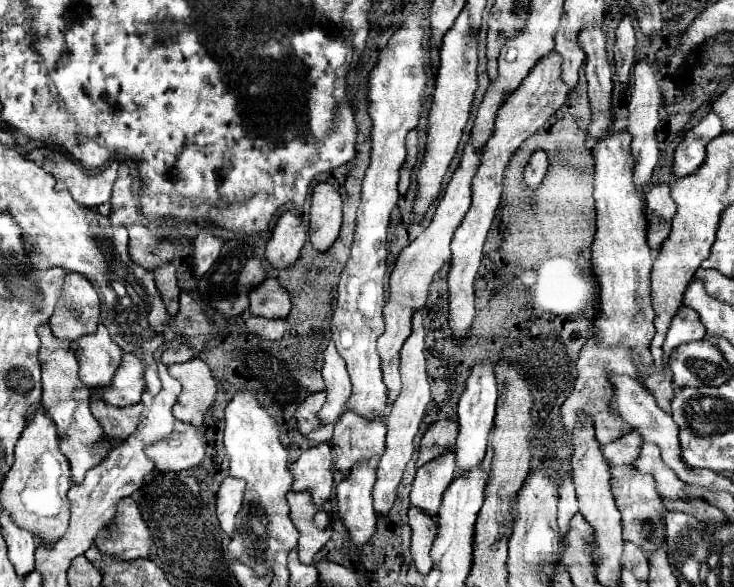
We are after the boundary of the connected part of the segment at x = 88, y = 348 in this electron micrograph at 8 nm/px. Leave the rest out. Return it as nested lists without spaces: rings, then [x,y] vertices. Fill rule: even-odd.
[[[99,323],[97,333],[81,337],[79,347],[79,377],[87,387],[109,385],[121,359],[123,351],[111,341],[103,323]]]

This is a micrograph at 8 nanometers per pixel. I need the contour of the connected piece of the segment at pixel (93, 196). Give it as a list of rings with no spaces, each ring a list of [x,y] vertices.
[[[111,161],[105,171],[97,175],[79,173],[79,165],[47,165],[45,171],[53,173],[57,179],[55,189],[69,191],[73,199],[83,207],[99,207],[101,203],[109,203],[111,189],[117,179],[117,161]]]

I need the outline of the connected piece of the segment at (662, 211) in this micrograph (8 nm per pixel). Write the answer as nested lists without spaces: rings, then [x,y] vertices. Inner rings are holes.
[[[657,183],[651,185],[645,193],[645,217],[647,217],[647,245],[653,251],[659,251],[661,243],[671,231],[671,219],[677,207],[669,197],[669,185]]]

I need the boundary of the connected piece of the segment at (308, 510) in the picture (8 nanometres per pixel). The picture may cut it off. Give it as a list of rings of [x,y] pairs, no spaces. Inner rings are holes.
[[[309,491],[287,493],[287,501],[291,507],[291,521],[299,531],[299,561],[311,565],[315,555],[323,549],[323,545],[331,539],[331,517],[329,505],[313,505]]]

